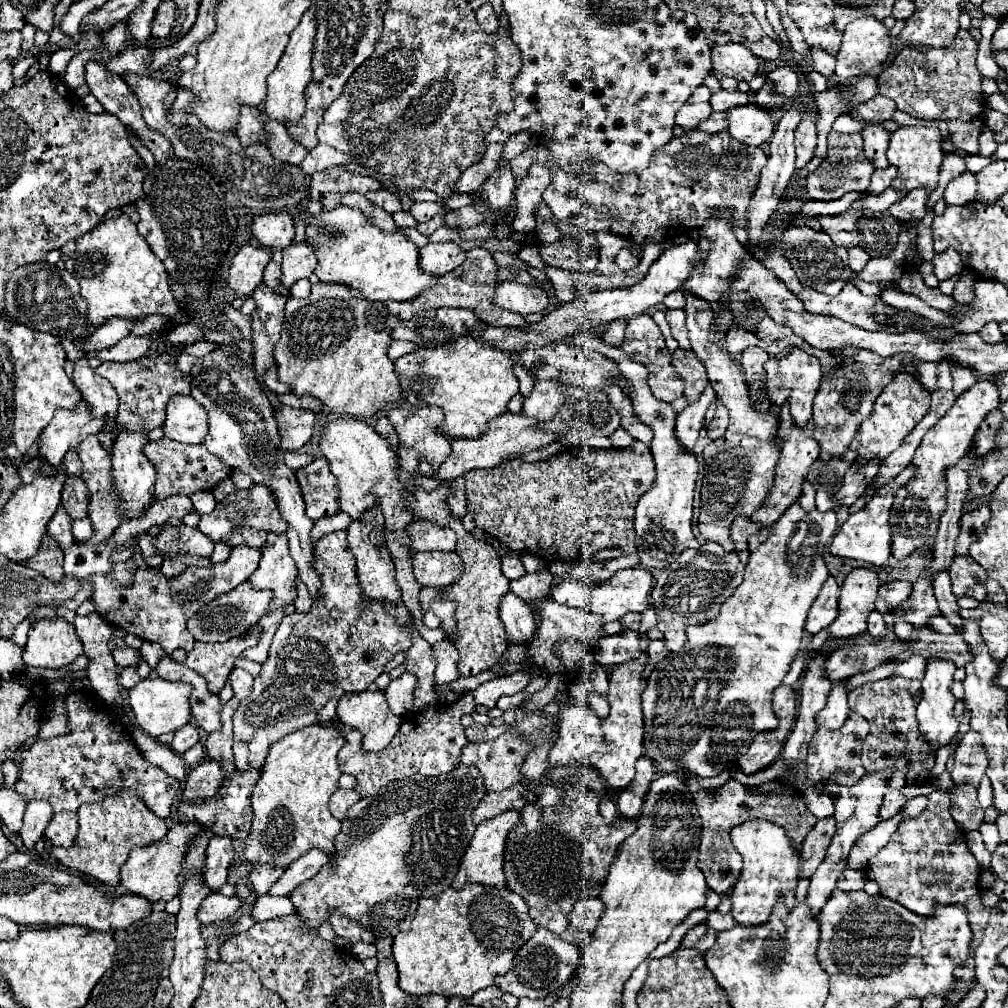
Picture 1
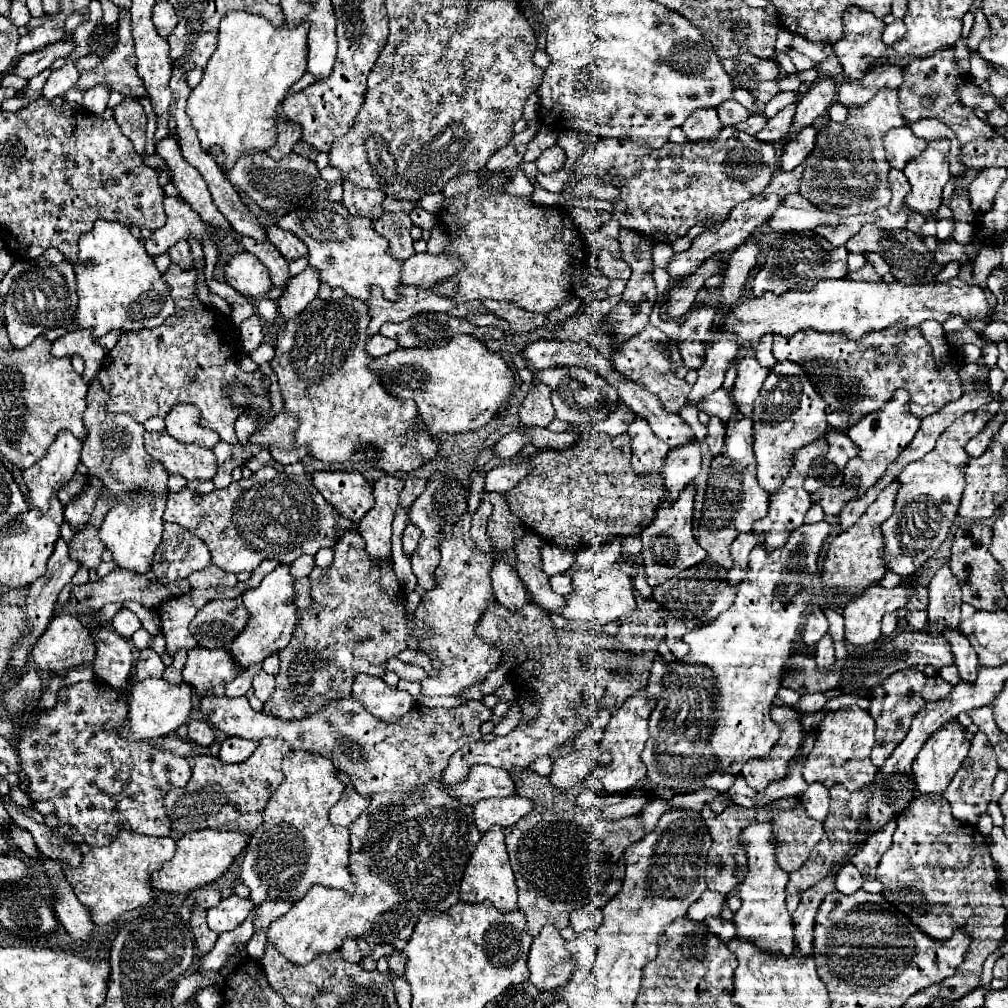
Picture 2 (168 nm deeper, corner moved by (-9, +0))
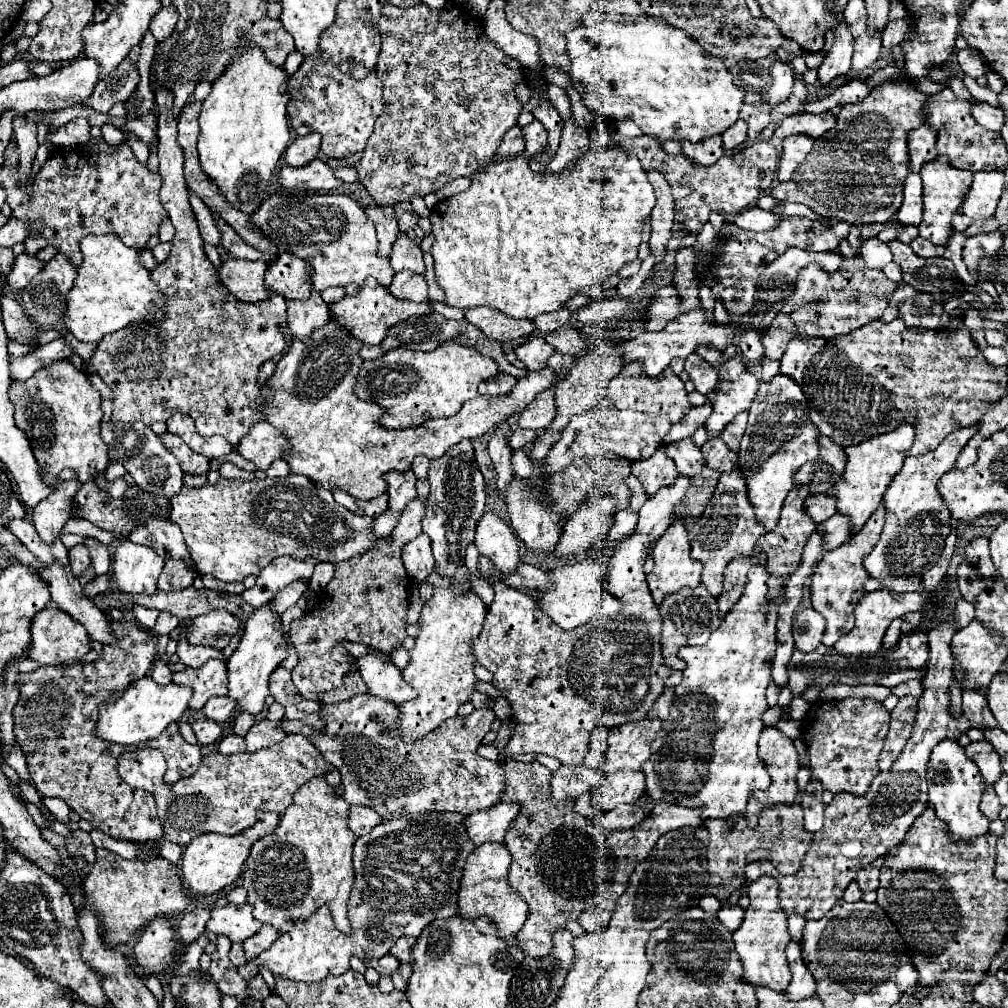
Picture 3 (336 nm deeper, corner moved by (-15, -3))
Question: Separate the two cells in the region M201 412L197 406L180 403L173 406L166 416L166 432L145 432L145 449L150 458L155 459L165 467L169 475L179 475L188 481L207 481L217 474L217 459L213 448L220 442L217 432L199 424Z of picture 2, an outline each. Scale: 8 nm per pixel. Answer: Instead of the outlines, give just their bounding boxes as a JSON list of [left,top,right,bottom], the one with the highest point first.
[[164,404,220,449],[144,431,218,481]]

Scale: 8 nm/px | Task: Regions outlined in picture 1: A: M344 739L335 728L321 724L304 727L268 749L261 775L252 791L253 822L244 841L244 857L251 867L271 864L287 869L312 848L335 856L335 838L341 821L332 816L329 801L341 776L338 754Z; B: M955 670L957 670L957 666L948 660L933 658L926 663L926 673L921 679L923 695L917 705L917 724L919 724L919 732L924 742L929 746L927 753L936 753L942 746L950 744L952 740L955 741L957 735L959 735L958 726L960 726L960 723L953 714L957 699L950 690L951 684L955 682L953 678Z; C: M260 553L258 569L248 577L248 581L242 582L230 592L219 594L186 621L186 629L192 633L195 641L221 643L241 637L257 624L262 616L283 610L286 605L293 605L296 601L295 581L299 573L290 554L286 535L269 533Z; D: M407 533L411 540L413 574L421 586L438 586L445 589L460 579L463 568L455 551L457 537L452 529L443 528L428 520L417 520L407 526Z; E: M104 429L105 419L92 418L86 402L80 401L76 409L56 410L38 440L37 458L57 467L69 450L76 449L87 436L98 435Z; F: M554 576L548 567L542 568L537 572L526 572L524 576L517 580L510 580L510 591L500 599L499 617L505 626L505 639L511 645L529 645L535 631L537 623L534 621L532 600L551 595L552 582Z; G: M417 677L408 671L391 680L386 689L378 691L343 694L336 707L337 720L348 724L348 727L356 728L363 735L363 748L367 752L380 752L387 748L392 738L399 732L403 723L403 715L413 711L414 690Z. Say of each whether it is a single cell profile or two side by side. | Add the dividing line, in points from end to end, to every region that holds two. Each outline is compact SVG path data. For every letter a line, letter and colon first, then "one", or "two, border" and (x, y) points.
A: one
B: one
C: two, border (246, 581), (257, 590), (269, 589), (271, 591), (272, 596), (267, 604), (265, 614)
D: two, border (455, 551), (423, 550), (412, 554)
E: one
F: two, border (510, 591), (520, 597), (530, 604)
G: two, border (382, 690), (386, 703), (397, 714), (402, 716)

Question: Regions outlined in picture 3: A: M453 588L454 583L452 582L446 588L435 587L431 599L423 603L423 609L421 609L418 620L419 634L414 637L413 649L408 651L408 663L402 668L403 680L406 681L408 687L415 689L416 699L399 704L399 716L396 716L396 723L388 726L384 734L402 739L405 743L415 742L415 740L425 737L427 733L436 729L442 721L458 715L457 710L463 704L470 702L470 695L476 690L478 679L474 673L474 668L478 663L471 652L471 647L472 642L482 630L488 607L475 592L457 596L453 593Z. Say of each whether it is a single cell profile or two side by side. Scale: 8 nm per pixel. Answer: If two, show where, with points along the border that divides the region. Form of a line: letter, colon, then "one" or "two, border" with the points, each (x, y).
A: one

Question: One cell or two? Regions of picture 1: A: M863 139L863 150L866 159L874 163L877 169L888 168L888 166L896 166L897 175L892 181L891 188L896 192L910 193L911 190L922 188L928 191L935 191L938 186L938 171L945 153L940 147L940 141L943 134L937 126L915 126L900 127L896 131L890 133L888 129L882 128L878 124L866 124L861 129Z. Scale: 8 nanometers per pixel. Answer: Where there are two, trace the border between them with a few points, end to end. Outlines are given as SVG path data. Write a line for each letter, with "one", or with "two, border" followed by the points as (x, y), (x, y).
A: two, border (891, 133), (888, 137), (886, 151), (890, 164)

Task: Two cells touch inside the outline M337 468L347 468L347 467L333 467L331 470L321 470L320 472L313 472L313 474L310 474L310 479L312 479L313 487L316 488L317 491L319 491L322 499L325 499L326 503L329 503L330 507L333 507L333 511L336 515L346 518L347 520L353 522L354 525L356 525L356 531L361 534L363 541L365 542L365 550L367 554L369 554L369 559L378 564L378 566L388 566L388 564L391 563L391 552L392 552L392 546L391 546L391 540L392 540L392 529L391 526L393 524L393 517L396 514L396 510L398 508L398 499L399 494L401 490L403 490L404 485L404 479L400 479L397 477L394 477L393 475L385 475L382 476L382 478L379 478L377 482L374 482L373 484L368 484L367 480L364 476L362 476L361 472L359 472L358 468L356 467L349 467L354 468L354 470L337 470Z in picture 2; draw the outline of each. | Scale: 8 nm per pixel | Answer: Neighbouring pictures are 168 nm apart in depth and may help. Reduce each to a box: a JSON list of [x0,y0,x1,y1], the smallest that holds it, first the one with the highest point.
[[310,467,375,525],[356,474,404,566]]

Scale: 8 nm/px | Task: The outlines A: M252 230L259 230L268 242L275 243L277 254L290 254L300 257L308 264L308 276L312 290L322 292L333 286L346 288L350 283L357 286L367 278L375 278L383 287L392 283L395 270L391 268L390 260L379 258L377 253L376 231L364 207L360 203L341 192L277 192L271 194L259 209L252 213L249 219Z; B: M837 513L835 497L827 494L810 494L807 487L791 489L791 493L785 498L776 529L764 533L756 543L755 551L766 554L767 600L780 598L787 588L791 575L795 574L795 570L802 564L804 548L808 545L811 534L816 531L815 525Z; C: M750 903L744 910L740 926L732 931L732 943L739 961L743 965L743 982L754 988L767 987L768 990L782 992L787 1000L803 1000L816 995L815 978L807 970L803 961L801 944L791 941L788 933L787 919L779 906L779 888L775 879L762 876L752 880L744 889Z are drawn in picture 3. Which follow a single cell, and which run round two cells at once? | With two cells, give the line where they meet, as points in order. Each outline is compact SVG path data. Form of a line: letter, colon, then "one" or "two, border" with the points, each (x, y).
A: one
B: two, border (809, 493), (803, 500), (803, 509), (816, 523)
C: two, border (790, 940), (786, 946), (785, 956), (791, 976), (786, 989), (783, 991)

